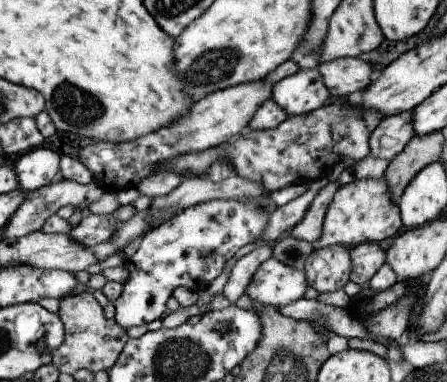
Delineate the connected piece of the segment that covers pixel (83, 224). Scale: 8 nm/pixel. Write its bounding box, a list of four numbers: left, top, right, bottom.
[68,214,119,247]

